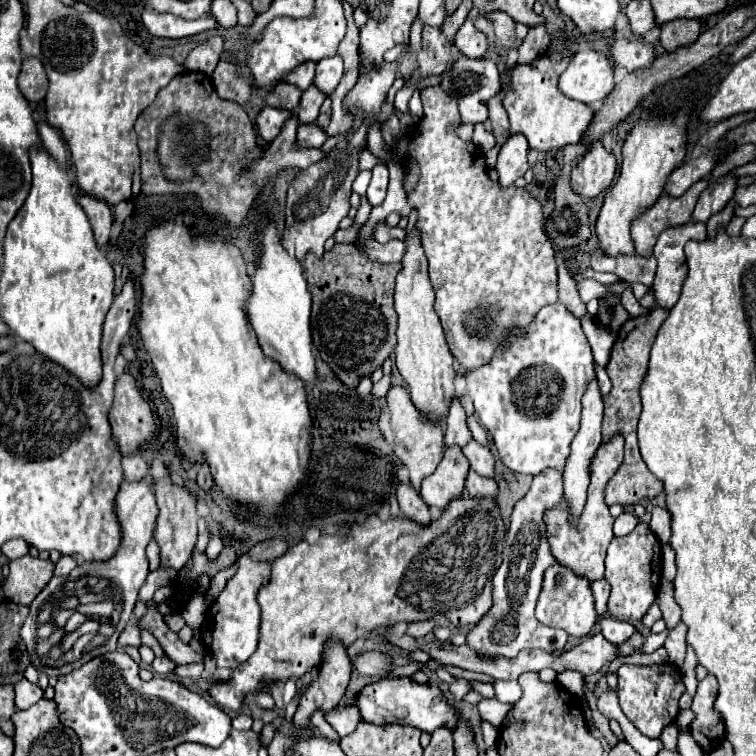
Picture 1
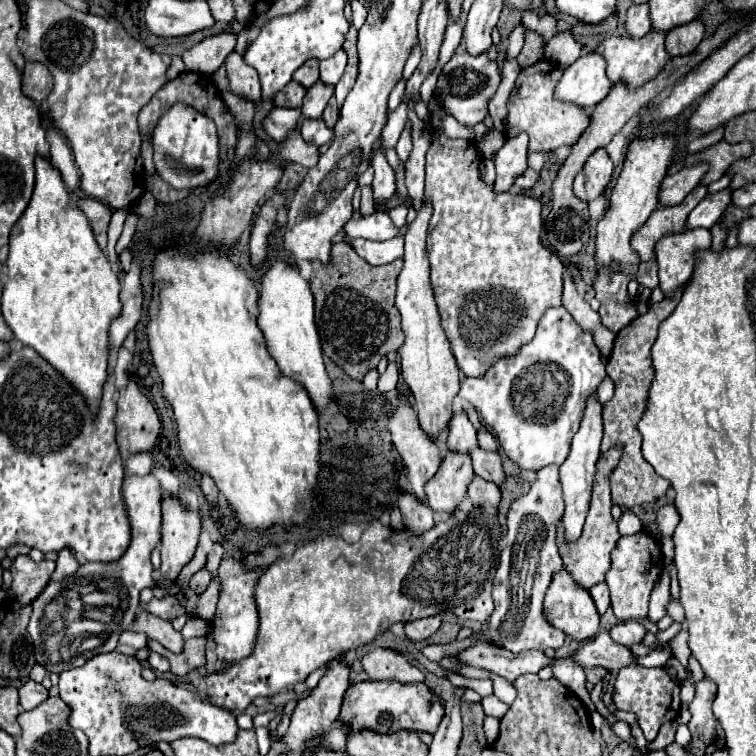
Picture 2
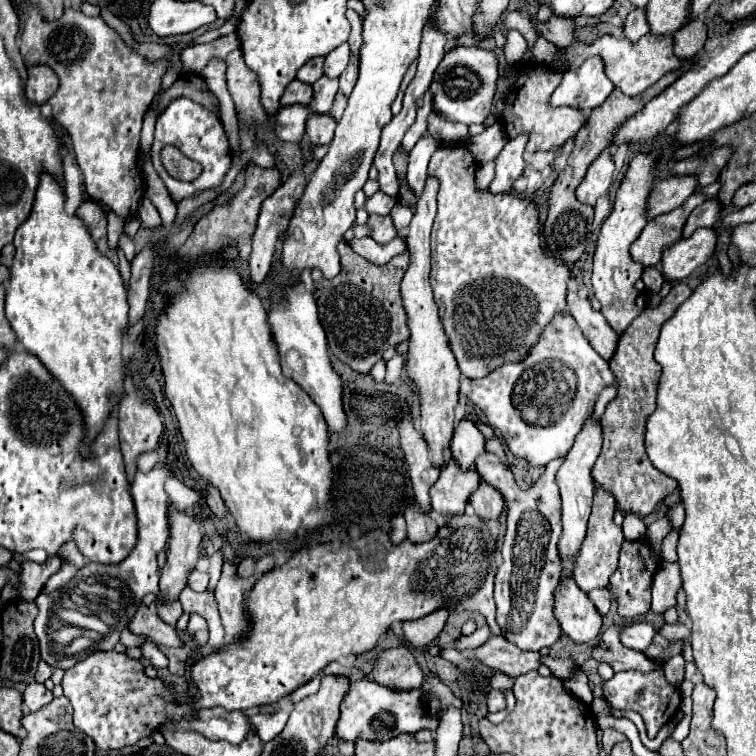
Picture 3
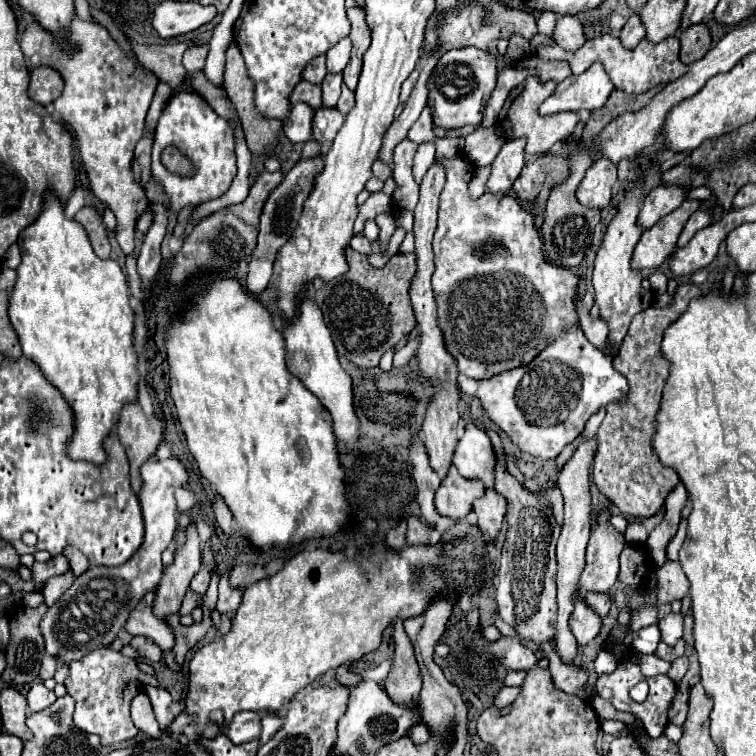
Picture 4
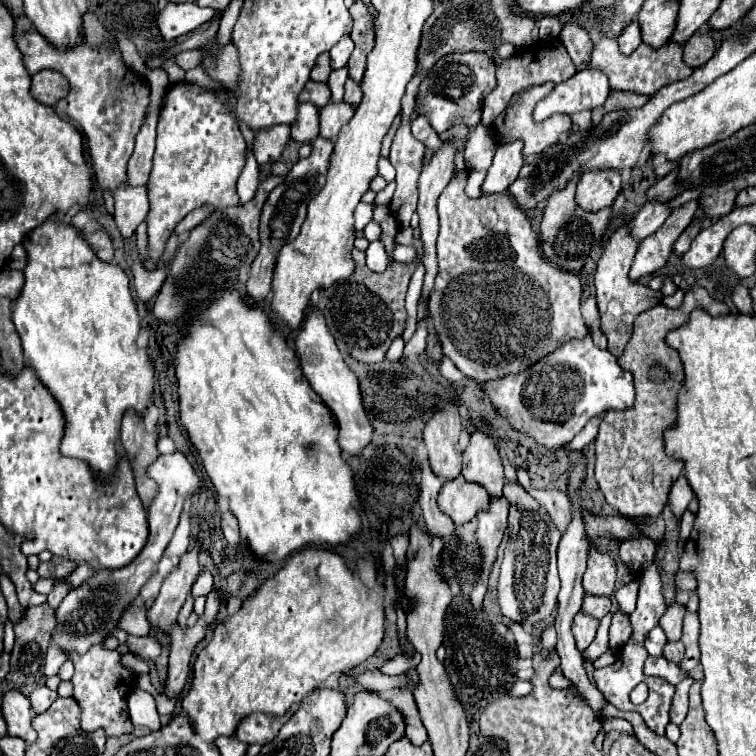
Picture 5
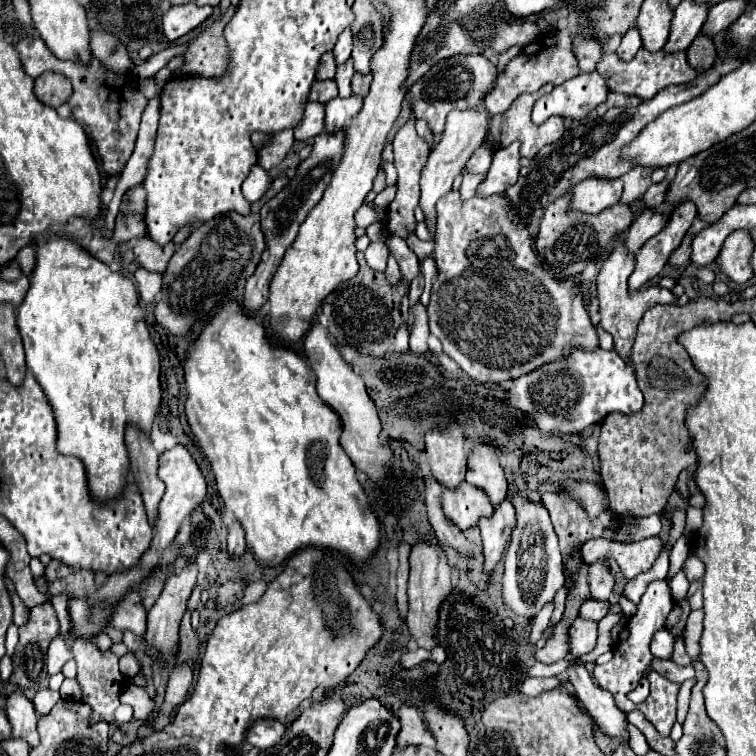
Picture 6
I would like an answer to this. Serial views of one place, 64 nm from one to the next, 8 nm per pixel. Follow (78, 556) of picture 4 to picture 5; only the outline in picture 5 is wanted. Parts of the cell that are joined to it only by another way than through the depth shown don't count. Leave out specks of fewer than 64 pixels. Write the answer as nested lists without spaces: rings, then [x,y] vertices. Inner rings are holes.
[[[78,564],[76,570],[68,576],[68,582],[72,584],[72,588],[76,588],[76,586],[80,586],[84,580],[88,580],[92,574],[94,574],[94,570],[88,568],[88,564]]]

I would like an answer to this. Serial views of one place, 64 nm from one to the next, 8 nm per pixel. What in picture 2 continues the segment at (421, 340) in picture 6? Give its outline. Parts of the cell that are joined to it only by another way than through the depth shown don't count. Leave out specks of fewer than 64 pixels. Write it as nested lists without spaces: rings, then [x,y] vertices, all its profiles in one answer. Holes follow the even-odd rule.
[[[390,362],[388,368],[386,368],[386,372],[378,380],[378,392],[386,394],[386,392],[394,390],[396,388],[396,382],[398,382],[398,364],[396,362]]]

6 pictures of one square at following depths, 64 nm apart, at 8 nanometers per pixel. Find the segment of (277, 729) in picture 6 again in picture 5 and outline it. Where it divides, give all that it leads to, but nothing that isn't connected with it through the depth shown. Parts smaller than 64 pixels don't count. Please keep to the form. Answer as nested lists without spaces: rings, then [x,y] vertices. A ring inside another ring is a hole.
[[[256,712],[240,720],[240,728],[236,728],[234,738],[244,744],[268,744],[274,736],[276,736],[276,730],[272,728],[272,720],[266,714]]]

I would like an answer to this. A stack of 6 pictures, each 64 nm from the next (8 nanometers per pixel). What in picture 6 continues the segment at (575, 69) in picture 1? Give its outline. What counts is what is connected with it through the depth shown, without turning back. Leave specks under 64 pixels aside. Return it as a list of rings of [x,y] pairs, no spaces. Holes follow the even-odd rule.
[[[580,72],[578,76],[556,86],[550,94],[534,104],[532,120],[542,124],[550,116],[584,118],[608,96],[608,84],[598,72]]]

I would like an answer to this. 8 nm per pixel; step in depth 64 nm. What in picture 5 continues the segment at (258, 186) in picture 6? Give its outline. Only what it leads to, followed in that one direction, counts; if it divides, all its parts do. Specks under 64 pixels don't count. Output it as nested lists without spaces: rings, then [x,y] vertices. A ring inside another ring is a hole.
[[[246,150],[246,164],[242,168],[242,174],[236,182],[236,192],[238,192],[238,198],[240,202],[248,202],[250,198],[254,198],[256,194],[256,188],[260,184],[260,174],[258,174],[258,164],[256,164],[256,158],[250,150]]]

